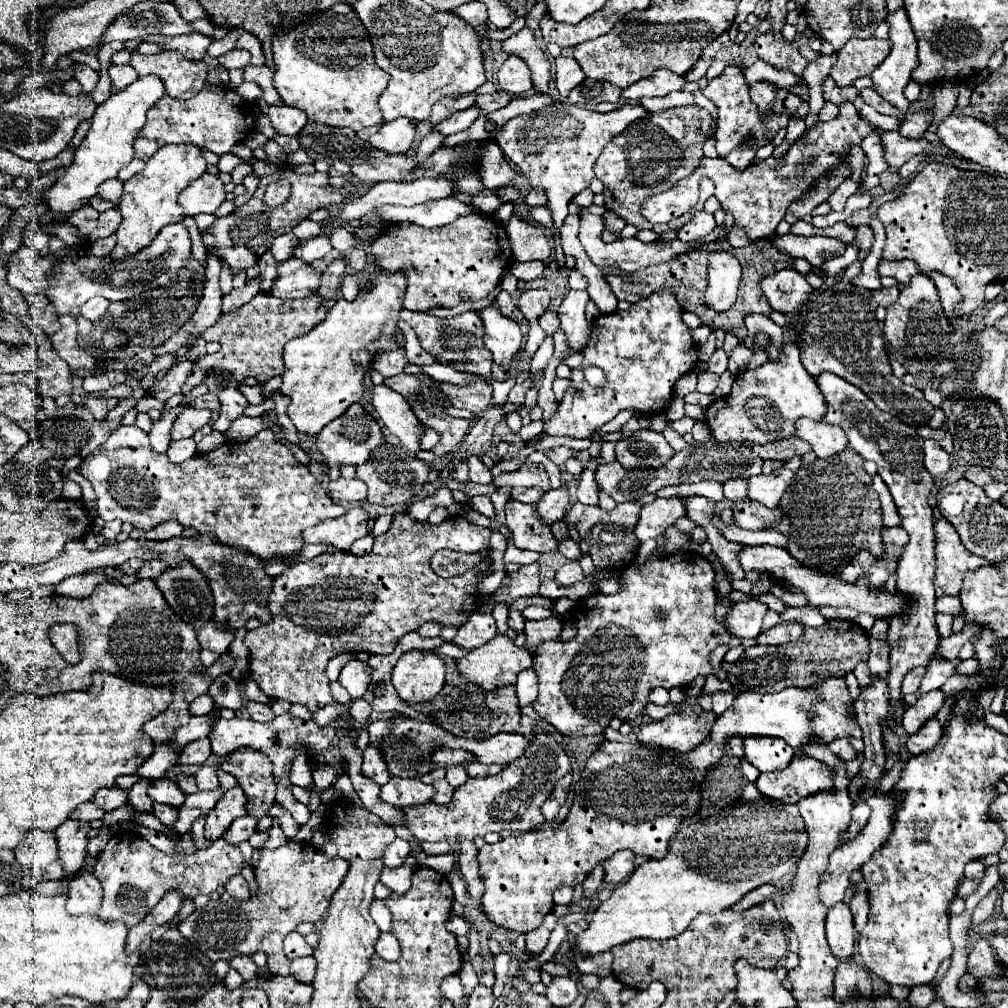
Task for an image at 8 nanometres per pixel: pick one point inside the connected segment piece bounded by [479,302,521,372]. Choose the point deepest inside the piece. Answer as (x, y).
(501, 336)

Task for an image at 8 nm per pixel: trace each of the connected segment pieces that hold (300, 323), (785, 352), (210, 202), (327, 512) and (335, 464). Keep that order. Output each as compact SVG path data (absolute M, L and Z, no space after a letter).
M269 294L255 296L251 302L247 302L239 310L225 312L215 326L207 328L203 338L217 340L221 344L221 350L217 354L203 356L195 362L193 374L189 376L181 392L187 396L193 388L197 388L205 380L205 370L213 366L221 366L229 370L237 380L245 380L253 376L259 382L267 382L273 376L281 376L283 374L283 346L291 338L297 338L313 330L319 322L325 320L325 316L327 316L327 310L319 294L307 296L305 300L281 300Z
M789 342L781 346L777 360L767 360L755 370L745 370L735 376L729 396L715 400L707 412L705 420L711 428L711 434L719 442L737 440L737 442L759 442L767 444L793 436L793 424L799 418L821 420L825 416L825 400L817 388L817 382L809 372L805 372L799 360L799 346Z
M205 172L201 178L197 178L189 188L185 188L179 194L179 204L183 206L187 216L197 216L201 212L215 212L221 202L225 200L223 182L219 176L213 176Z
M119 426L119 430L111 434L105 444L101 444L97 450L93 450L91 456L83 460L77 472L81 472L93 484L99 518L105 522L119 518L121 522L129 522L139 530L151 530L161 522L177 520L185 528L211 532L223 544L247 550L263 560L299 556L305 546L305 528L347 512L347 508L335 502L323 490L323 486L309 474L307 466L303 466L293 456L291 448L285 442L279 442L269 428L261 430L247 442L225 442L213 452L197 454L183 464L171 464L167 454L157 454L151 450L149 436L143 430L137 426Z
M353 404L349 406L349 410L339 416L337 420L329 422L317 436L317 450L325 456L325 464L329 468L339 468L339 466L345 466L345 464L353 464L353 466L359 466L359 464L365 464L371 456L371 452L381 446L385 442L385 436L379 428L379 424L373 420L373 416L369 412L363 410L361 404Z

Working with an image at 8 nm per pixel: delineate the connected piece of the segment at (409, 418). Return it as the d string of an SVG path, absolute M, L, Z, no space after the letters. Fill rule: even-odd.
M381 384L381 386L373 386L371 402L373 402L373 408L377 410L381 422L387 426L387 430L393 436L397 436L401 440L401 444L407 446L411 452L417 452L421 448L419 438L423 432L421 432L417 416L413 414L411 406L407 404L407 400L401 394L387 388L385 384Z

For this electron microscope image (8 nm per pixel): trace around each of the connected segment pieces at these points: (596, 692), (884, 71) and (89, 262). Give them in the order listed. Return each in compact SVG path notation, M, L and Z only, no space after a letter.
M681 552L681 554L673 554L673 556L659 556L659 558L649 556L643 564L631 566L625 572L621 572L621 584L619 584L621 590L617 594L609 594L609 596L607 594L591 594L591 596L579 600L573 608L573 618L575 618L575 624L577 624L577 636L569 642L545 642L545 644L541 644L541 648L537 648L537 654L535 654L535 660L533 660L533 670L539 676L539 696L533 702L535 712L543 720L553 724L561 734L567 734L567 736L571 736L571 734L585 734L585 736L603 734L613 718L633 720L639 714L643 714L653 688L657 688L657 686L663 686L667 690L669 688L683 688L683 686L691 684L697 676L713 674L711 652L715 650L715 646L723 644L721 638L727 638L727 634L723 632L723 628L719 626L719 622L715 620L715 614L713 614L715 604L717 604L717 592L715 592L713 576L715 576L713 566L697 552Z
M899 8L897 12L889 14L889 16L885 18L885 22L889 24L889 40L893 42L893 48L891 48L889 56L873 70L871 80L873 80L873 84L875 84L875 90L877 90L887 102L891 102L893 106L897 106L897 108L901 108L903 112L907 112L909 102L907 102L905 96L903 96L903 88L905 88L907 82L911 80L911 70L917 68L917 38L915 38L915 32L913 32L913 28L911 28L911 22L909 22L909 18L907 18L905 8Z
M183 222L165 226L157 238L153 240L151 248L141 250L137 256L127 256L125 260L97 260L93 254L79 256L75 250L69 248L69 254L61 260L53 258L55 250L63 248L63 240L53 236L51 240L51 254L45 258L33 258L33 252L21 244L17 252L9 256L9 284L17 288L23 294L45 294L51 300L51 306L57 314L69 314L71 308L83 306L93 296L103 296L111 302L115 300L131 300L135 294L147 292L157 286L175 284L179 268L189 260L191 256L191 240L189 232L183 226Z

